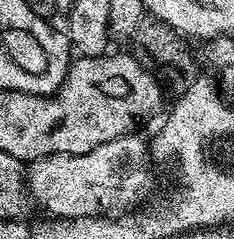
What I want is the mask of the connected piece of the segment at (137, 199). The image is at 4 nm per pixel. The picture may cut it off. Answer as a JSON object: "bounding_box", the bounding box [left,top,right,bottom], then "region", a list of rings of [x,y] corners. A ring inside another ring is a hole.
{"bounding_box":[27,133,153,219],"region":[[[137,133],[115,137],[91,153],[48,155],[27,167],[27,186],[34,204],[53,217],[78,219],[91,215],[116,217],[140,208],[153,191],[151,151]]]}

